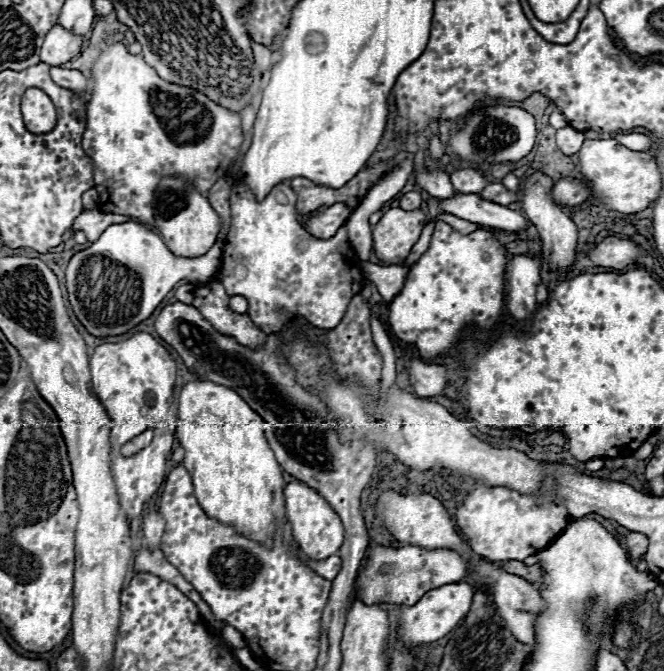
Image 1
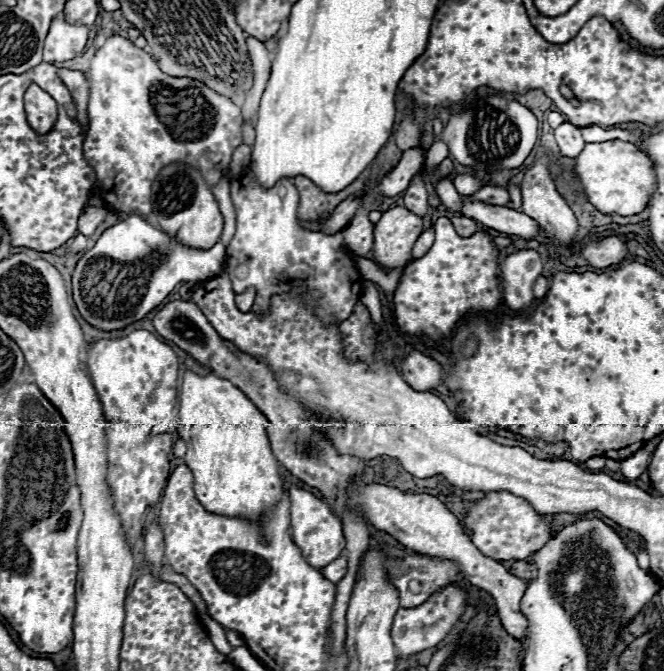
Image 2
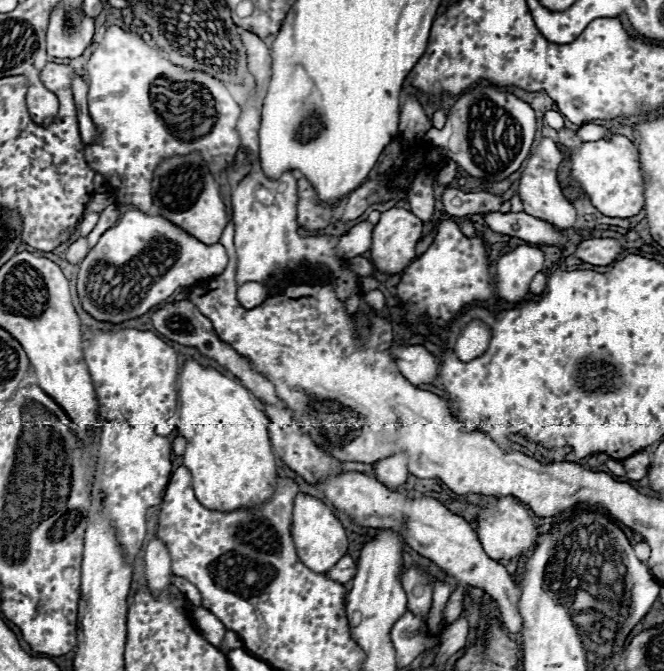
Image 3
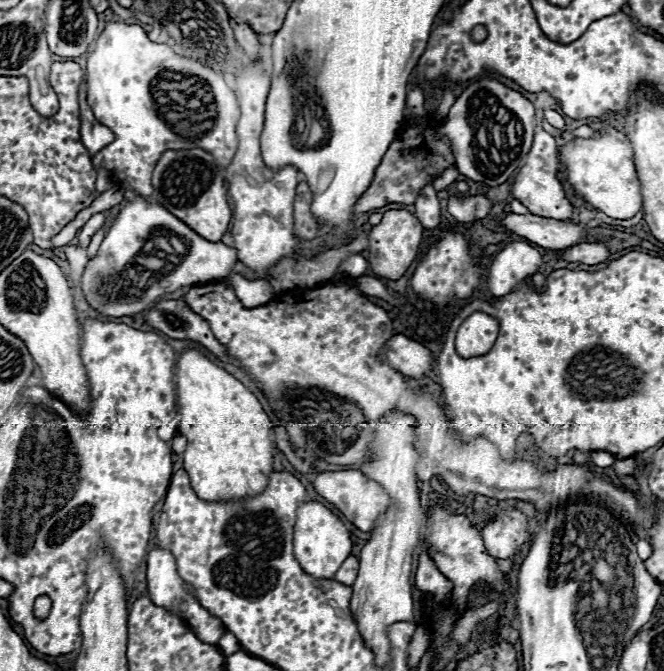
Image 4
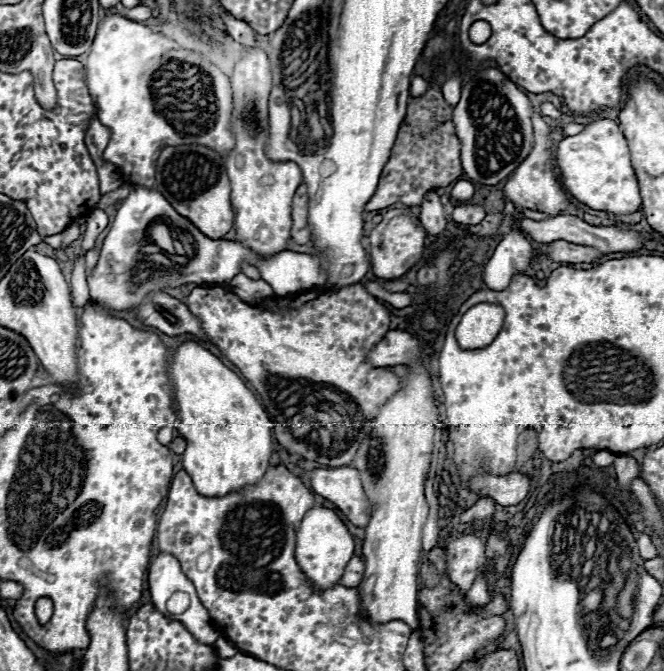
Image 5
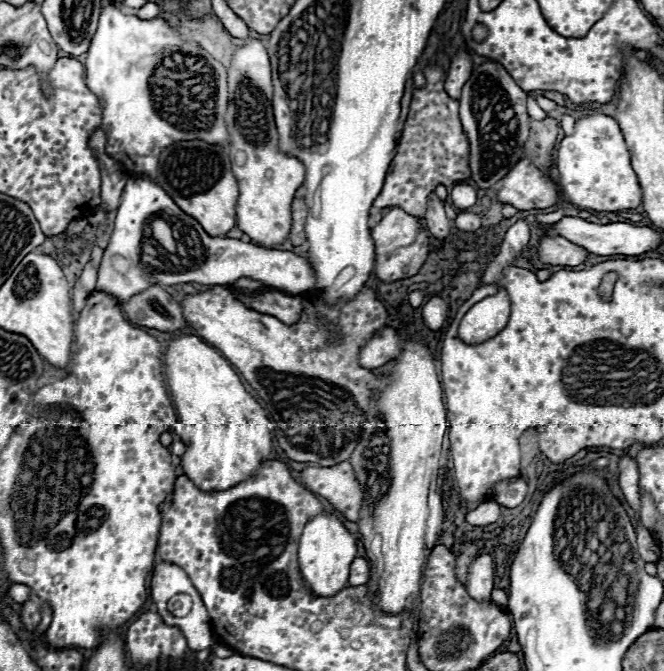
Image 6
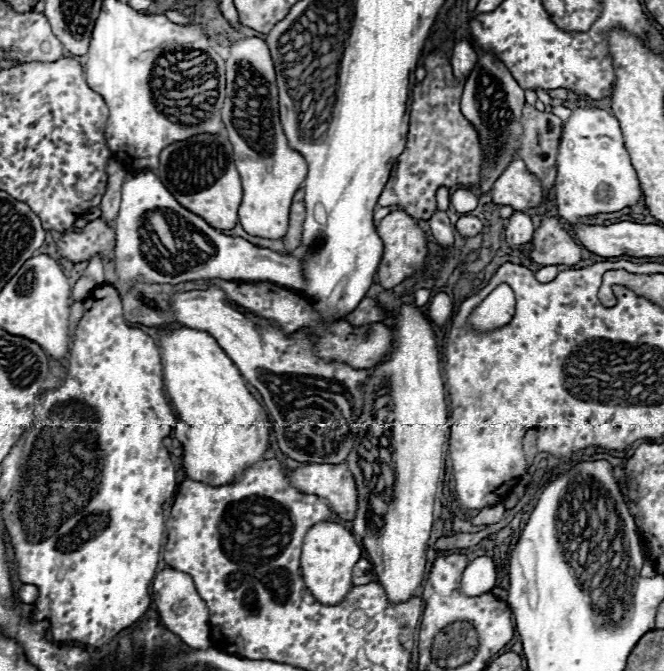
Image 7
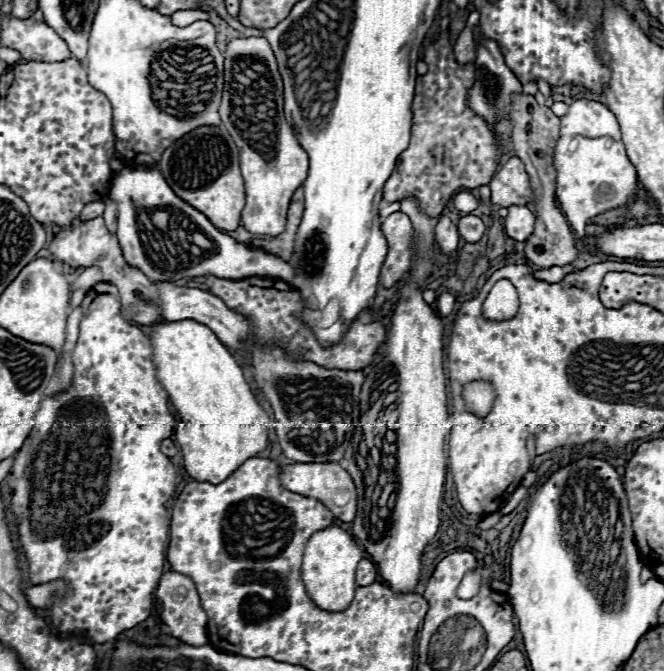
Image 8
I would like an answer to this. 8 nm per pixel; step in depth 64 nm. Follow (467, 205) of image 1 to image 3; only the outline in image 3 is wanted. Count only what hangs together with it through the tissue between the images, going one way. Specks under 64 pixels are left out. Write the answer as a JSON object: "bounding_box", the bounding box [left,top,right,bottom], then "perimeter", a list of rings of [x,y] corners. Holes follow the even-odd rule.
{"bounding_box":[482,212,568,246],"perimeter":[[[484,212],[482,218],[494,232],[516,236],[530,244],[558,246],[568,240],[564,232],[526,212]]]}

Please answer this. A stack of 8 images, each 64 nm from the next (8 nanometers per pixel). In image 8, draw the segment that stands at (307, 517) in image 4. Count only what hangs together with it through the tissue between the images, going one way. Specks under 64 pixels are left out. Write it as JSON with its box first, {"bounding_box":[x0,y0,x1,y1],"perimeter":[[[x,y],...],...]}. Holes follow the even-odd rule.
{"bounding_box":[302,524,362,612],"perimeter":[[[332,524],[322,532],[314,532],[306,542],[304,562],[302,562],[302,580],[314,604],[330,612],[346,610],[358,588],[354,580],[354,572],[360,560],[362,560],[362,550],[358,548],[356,540],[348,532],[344,532],[340,526]]]}

